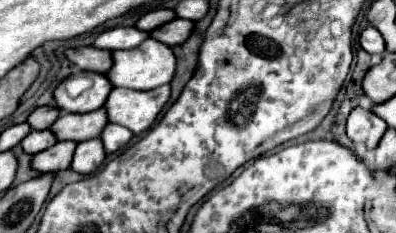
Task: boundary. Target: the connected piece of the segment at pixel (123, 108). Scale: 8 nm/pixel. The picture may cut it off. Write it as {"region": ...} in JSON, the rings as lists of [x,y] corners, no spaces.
{"region":[[[169,84],[149,92],[113,88],[105,102],[109,122],[121,124],[129,128],[133,134],[143,134],[153,126],[163,106],[169,102],[169,96],[171,96]]]}

